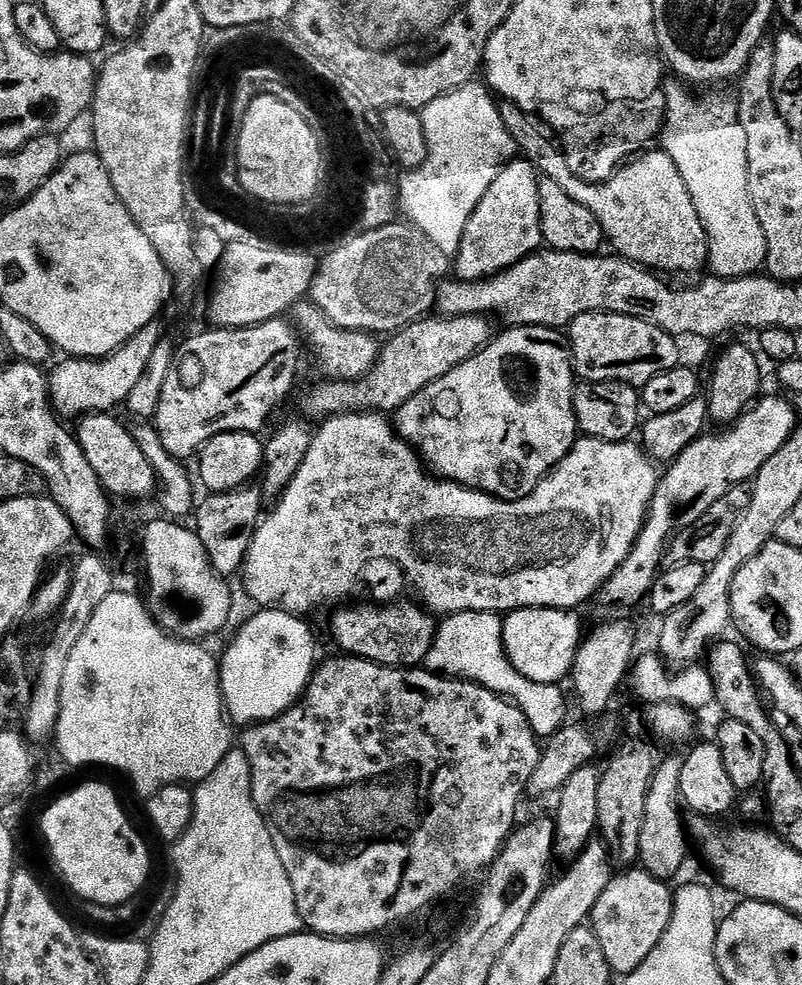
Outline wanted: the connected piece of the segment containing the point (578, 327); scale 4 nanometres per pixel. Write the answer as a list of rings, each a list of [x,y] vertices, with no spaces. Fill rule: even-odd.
[[[591,312],[578,314],[574,322],[566,329],[566,344],[570,349],[573,369],[581,381],[593,384],[594,382],[614,382],[615,384],[631,384],[640,390],[650,378],[662,374],[671,368],[681,367],[680,348],[677,337],[671,336],[666,330],[658,326],[650,326],[650,322],[642,322],[638,318],[630,318],[613,312]]]

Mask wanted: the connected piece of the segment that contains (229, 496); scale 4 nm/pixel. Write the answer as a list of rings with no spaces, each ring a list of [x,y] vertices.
[[[245,486],[235,488],[229,492],[214,492],[205,495],[199,501],[194,513],[194,530],[206,548],[206,554],[210,558],[210,566],[218,575],[225,578],[232,578],[232,575],[239,573],[244,567],[244,559],[252,545],[252,539],[262,519],[260,506],[265,505],[261,489],[256,486]]]

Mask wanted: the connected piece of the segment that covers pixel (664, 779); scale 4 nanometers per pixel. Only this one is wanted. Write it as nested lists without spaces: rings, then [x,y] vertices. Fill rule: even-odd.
[[[668,756],[659,761],[656,773],[652,776],[652,785],[646,794],[644,813],[642,814],[642,834],[638,838],[640,851],[639,867],[658,880],[671,881],[671,876],[680,872],[684,859],[688,856],[690,840],[686,835],[686,826],[680,818],[678,797],[680,794],[680,775],[684,756]],[[677,804],[677,806],[676,806]],[[684,824],[684,826],[683,826]]]

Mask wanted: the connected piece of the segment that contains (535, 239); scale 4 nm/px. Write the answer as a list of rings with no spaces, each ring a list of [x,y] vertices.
[[[513,158],[494,178],[482,202],[466,222],[462,242],[454,257],[457,280],[487,280],[502,270],[522,262],[541,247],[544,235],[540,221],[540,182],[536,167],[523,158]]]

